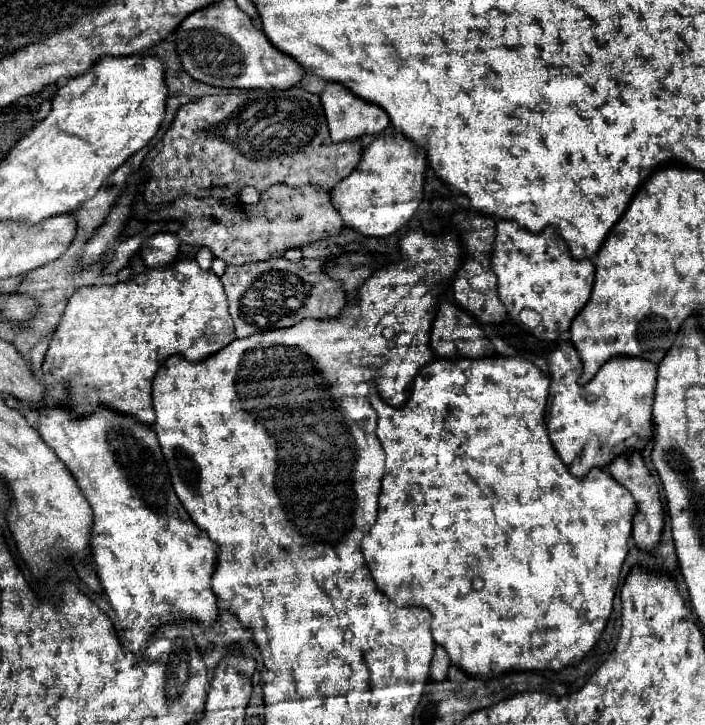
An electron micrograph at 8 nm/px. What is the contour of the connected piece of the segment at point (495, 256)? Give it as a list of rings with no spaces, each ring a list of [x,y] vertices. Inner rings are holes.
[[[510,219],[498,221],[490,261],[492,261],[492,271],[498,277],[498,295],[508,315],[536,339],[556,341],[564,331],[570,329],[572,319],[590,299],[590,291],[594,283],[592,261],[574,259],[572,253],[568,251],[568,243],[564,243],[564,239],[554,227],[548,227],[540,233],[532,233],[516,221]],[[522,309],[527,309],[528,312],[534,309],[532,312],[535,312],[537,319],[532,329],[518,320],[518,313]]]

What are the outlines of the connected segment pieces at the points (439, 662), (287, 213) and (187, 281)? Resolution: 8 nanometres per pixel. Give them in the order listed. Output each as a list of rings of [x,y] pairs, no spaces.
[[[436,645],[432,665],[430,665],[430,677],[438,679],[438,681],[444,679],[448,675],[448,667],[450,667],[450,657],[448,657],[446,649],[442,645]]]
[[[272,185],[262,193],[260,203],[236,205],[234,209],[212,203],[212,197],[196,199],[192,195],[182,195],[160,215],[162,219],[182,221],[184,227],[178,231],[178,237],[190,245],[204,245],[212,249],[212,253],[226,261],[226,265],[244,265],[280,257],[288,247],[300,247],[302,243],[336,235],[344,227],[340,215],[330,203],[330,193],[312,185],[306,185],[302,189]]]
[[[182,257],[164,269],[148,269],[136,275],[136,279],[116,285],[78,287],[66,303],[42,363],[48,403],[68,405],[76,415],[86,415],[98,403],[106,403],[116,411],[128,413],[134,419],[152,425],[154,407],[150,385],[156,375],[156,367],[170,355],[184,355],[186,361],[200,361],[210,357],[214,351],[220,351],[234,339],[232,317],[228,315],[228,301],[220,277],[212,271],[200,269],[196,259]]]

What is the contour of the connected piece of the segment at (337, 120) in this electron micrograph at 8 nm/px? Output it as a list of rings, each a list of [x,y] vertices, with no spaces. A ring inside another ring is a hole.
[[[330,83],[320,97],[326,111],[329,135],[338,143],[382,133],[390,123],[382,107],[356,97],[338,83]]]

